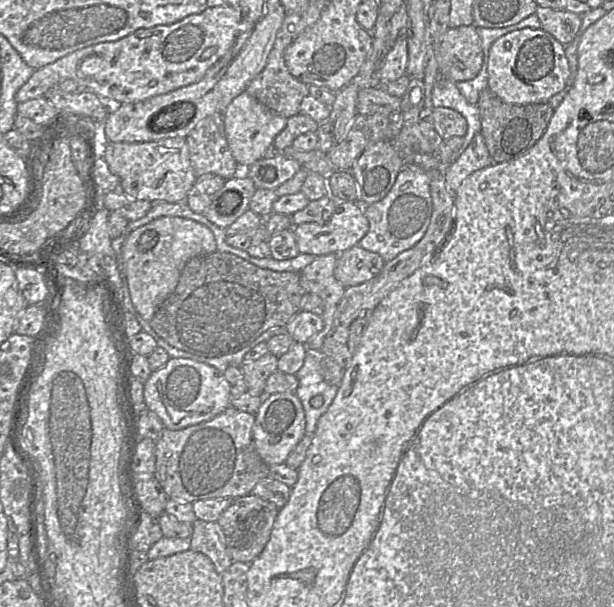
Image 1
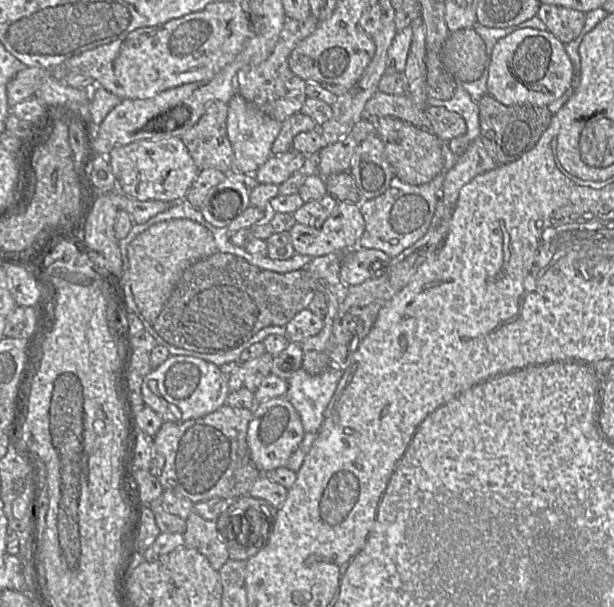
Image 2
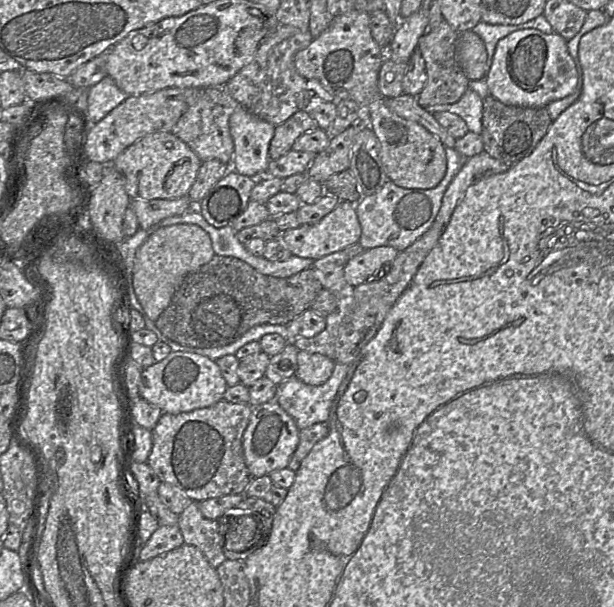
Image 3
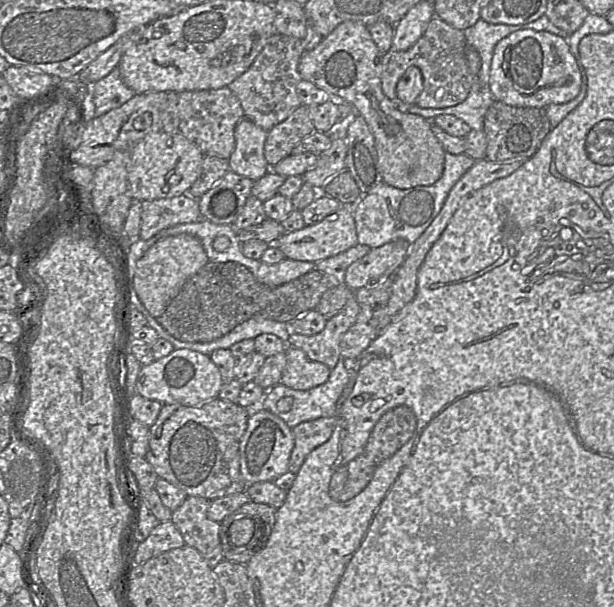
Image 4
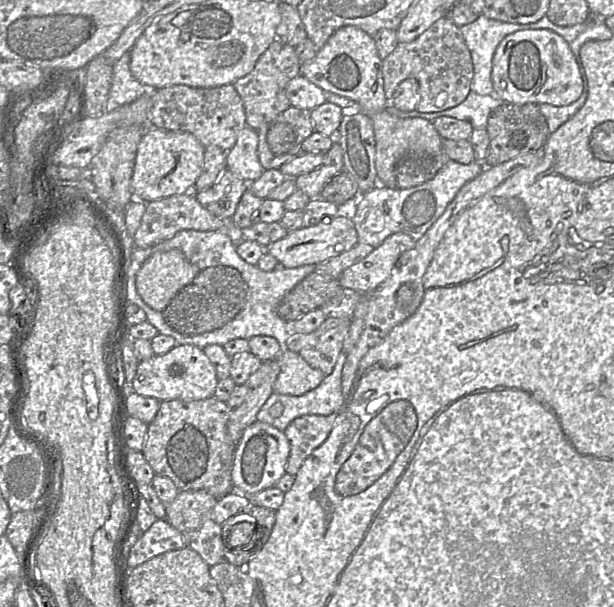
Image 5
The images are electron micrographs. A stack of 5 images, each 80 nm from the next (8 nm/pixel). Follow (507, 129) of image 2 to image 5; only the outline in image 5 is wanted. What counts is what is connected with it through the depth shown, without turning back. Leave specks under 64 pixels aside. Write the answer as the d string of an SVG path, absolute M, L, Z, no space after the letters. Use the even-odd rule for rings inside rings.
M502 103L491 111L487 126L490 143L487 156L482 163L496 166L519 155L543 149L549 135L548 124L537 104Z

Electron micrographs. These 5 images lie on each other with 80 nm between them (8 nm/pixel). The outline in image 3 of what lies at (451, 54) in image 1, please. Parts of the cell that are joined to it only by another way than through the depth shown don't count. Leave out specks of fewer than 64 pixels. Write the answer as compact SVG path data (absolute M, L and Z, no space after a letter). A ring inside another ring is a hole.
M472 30L458 32L455 59L469 80L481 79L484 75L487 51L480 36Z

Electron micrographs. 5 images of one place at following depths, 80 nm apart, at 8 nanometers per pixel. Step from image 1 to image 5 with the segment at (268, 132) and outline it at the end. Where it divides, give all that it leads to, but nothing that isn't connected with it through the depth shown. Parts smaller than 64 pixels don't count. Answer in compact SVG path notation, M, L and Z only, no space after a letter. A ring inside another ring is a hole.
M246 126L226 154L226 168L249 184L257 180L265 170L259 162L257 147L256 130Z

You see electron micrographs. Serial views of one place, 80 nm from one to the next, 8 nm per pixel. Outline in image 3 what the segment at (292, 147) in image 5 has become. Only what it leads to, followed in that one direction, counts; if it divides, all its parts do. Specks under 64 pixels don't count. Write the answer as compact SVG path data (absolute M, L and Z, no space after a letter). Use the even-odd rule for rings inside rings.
M300 110L275 127L269 146L270 160L277 160L292 150L294 142L303 134L315 130L317 123L305 110Z

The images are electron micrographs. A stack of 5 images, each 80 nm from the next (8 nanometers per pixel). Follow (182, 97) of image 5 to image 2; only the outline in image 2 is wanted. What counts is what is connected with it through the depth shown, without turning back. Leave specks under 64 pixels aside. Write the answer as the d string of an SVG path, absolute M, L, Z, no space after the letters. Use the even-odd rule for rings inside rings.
M213 101L198 122L181 139L199 170L217 169L225 174L234 169L234 152L227 135L228 103Z

